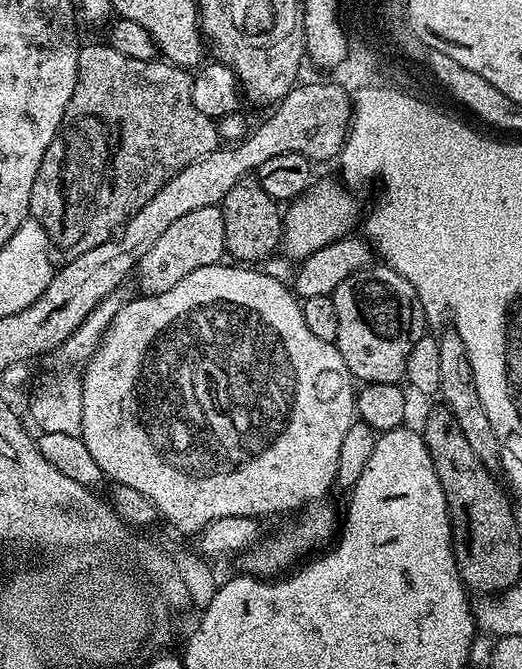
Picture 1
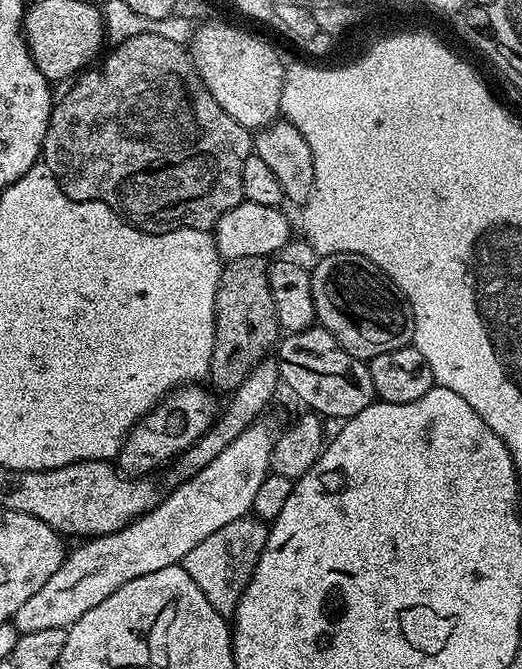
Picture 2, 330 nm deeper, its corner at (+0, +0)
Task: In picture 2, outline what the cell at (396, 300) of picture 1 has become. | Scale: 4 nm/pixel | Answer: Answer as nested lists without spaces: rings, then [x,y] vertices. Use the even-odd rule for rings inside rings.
[[[330,254],[315,262],[316,268],[311,269],[312,293],[319,327],[334,334],[351,356],[367,362],[378,354],[412,344],[412,303],[370,258],[362,258],[362,254]]]

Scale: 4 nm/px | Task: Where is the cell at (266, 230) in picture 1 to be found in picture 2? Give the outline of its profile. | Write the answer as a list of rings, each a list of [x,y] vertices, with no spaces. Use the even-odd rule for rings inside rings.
[[[262,256],[229,260],[223,265],[216,295],[216,333],[214,354],[208,367],[213,380],[225,394],[236,391],[268,352],[277,347],[282,336],[278,314],[274,310],[274,294],[268,285],[269,261]]]

